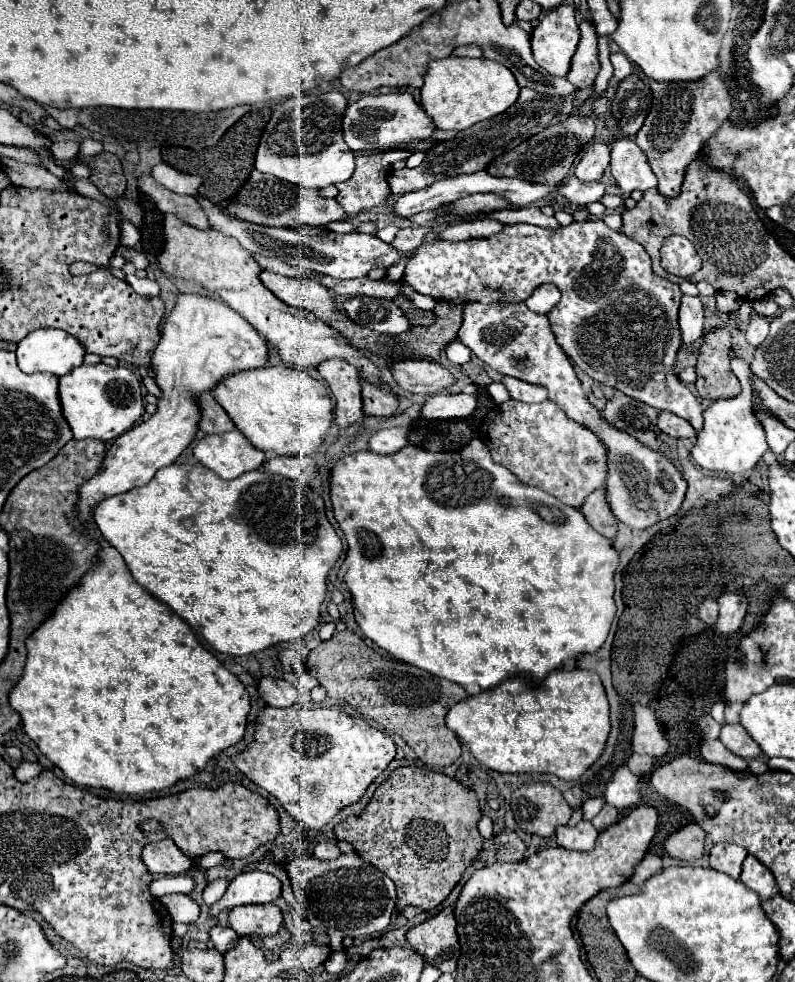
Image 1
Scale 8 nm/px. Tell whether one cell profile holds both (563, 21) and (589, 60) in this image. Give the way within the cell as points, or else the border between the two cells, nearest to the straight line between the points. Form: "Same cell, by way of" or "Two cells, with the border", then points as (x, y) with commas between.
Two cells, with the border (566, 78), (567, 74), (570, 72), (571, 62), (573, 56), (575, 55), (580, 40), (580, 30), (578, 25)

